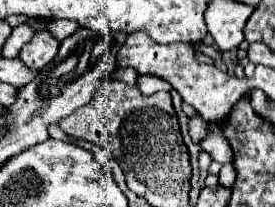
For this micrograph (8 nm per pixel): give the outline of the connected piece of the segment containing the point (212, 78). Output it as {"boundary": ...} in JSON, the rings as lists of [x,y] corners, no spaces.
{"boundary":[[[132,32],[126,38],[126,44],[122,46],[118,54],[118,66],[132,66],[138,70],[138,74],[152,74],[172,84],[172,88],[178,90],[182,100],[196,108],[196,112],[206,122],[222,122],[228,118],[232,108],[238,104],[238,100],[244,96],[248,88],[254,88],[252,78],[230,78],[228,74],[220,72],[214,64],[200,64],[194,58],[194,46],[192,44],[158,44],[154,42],[146,32]]]}

